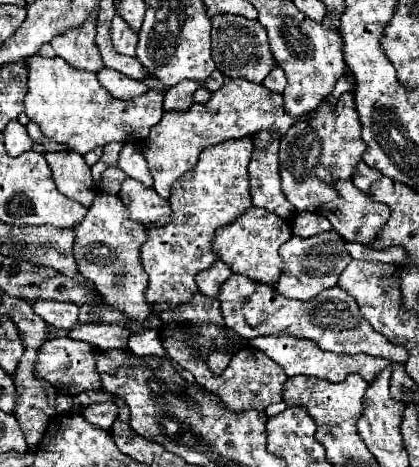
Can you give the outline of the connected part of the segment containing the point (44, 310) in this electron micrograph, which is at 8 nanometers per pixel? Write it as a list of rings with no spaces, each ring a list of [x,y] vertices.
[[[35,300],[31,302],[37,316],[41,316],[53,328],[71,330],[77,324],[79,308],[71,302],[55,302],[55,300]]]

